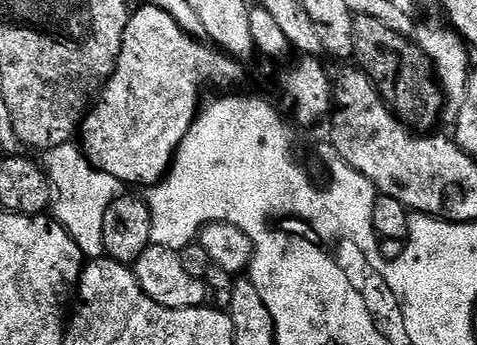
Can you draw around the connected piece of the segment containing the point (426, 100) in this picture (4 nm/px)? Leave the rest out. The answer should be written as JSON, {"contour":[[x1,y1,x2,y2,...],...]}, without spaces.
{"contour":[[355,16,353,59,373,82,378,95,399,123,418,134,426,134,433,129,430,127,437,122,442,112,444,93,432,71,431,61,417,43,390,30,376,18]]}

